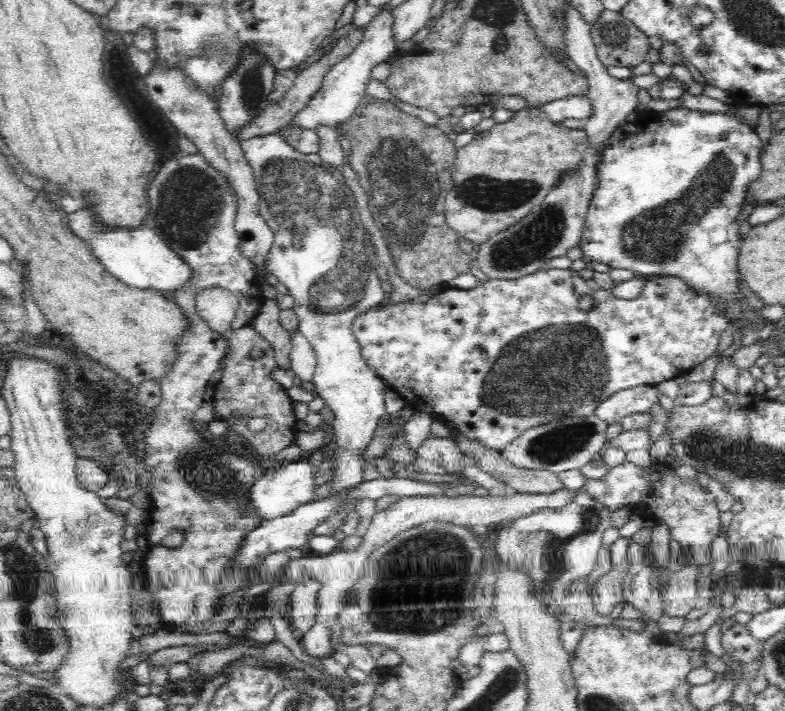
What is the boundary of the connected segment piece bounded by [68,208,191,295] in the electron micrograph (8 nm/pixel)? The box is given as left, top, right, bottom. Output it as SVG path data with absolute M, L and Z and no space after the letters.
M90 208L76 210L69 214L68 218L72 234L92 251L92 255L111 276L123 284L134 288L148 288L167 295L178 286L184 285L191 276L188 264L172 251L159 233L145 223L138 228L107 224L106 221L99 220L96 210Z

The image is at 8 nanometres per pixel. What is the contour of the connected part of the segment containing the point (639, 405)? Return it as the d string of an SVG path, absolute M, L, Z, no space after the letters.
M655 385L624 388L600 401L593 415L609 425L620 423L623 418L631 414L650 411L650 408L656 404L657 394Z

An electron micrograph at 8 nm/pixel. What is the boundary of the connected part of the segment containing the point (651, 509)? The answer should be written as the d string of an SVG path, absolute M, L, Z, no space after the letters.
M623 462L611 468L602 478L587 479L585 490L592 497L606 504L612 512L621 507L633 507L632 512L647 518L656 518L666 523L670 529L671 538L680 543L689 566L707 565L712 563L710 546L714 538L720 534L720 509L716 498L696 479L682 481L670 466L662 468L661 472L651 464L646 468L636 467L629 462Z

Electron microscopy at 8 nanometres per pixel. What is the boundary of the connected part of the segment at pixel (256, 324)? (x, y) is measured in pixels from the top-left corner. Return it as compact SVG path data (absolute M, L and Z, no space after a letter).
M266 299L249 326L272 345L277 366L287 370L290 368L292 341L291 334L278 323L280 311L276 299Z

